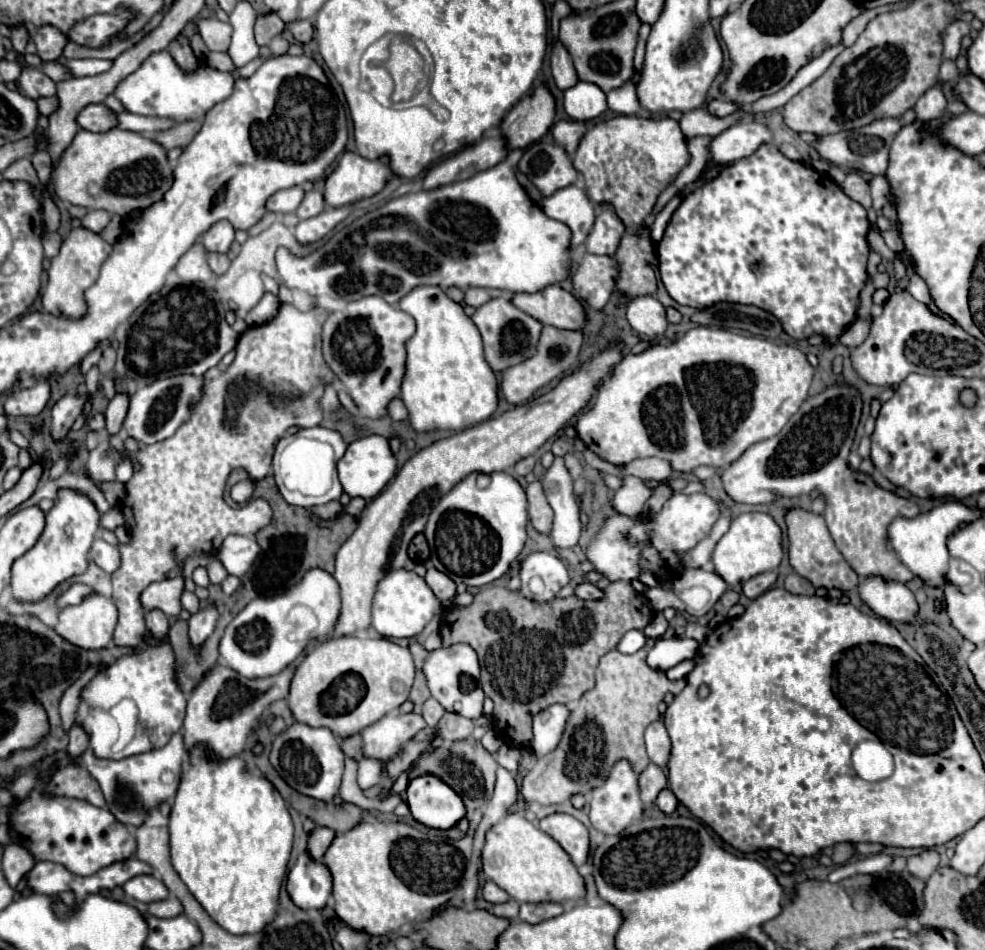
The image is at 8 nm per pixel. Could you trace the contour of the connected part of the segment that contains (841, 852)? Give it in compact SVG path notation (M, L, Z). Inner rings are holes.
M842 842L842 844L836 844L836 846L834 846L834 856L832 856L832 860L834 860L836 866L840 866L840 864L846 864L854 854L856 854L854 844Z

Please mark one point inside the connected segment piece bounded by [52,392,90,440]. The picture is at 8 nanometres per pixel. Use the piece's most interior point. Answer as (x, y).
(68, 408)

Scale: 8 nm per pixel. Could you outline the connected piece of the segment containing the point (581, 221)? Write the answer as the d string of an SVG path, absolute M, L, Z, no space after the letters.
M566 186L550 198L544 198L540 206L546 216L564 222L572 230L572 248L578 248L586 242L596 220L596 204L582 188Z

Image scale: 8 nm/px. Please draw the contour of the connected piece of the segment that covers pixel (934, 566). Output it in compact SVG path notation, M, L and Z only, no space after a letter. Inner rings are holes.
M940 504L932 508L926 514L920 514L912 520L906 518L896 518L890 528L890 546L896 550L898 558L916 574L920 576L926 584L930 586L942 586L946 572L948 572L948 548L946 548L946 538L958 528L962 518L958 516L958 508L952 504Z

